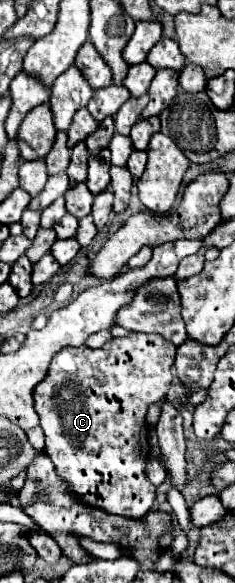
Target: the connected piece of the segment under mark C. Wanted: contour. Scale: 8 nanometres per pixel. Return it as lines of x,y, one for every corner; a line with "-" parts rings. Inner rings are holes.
143,333
111,339
101,349
91,349
87,345
63,347
63,351
53,357
45,379
35,387
33,401
45,431
45,453
55,463
61,479
69,483
71,491
75,491
83,503
135,519
143,517
153,507
157,487
145,473
149,457
145,415
149,405
163,401
167,395
175,349
177,347
167,343
163,337

